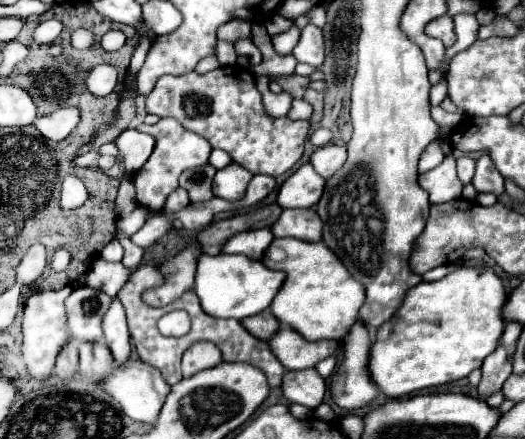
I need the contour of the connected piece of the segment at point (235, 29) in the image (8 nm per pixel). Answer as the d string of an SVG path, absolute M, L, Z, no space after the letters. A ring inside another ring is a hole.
M233 19L233 21L229 21L227 25L219 27L217 37L219 37L219 39L225 39L225 41L231 41L231 43L233 43L235 39L239 39L239 37L251 37L251 23Z

